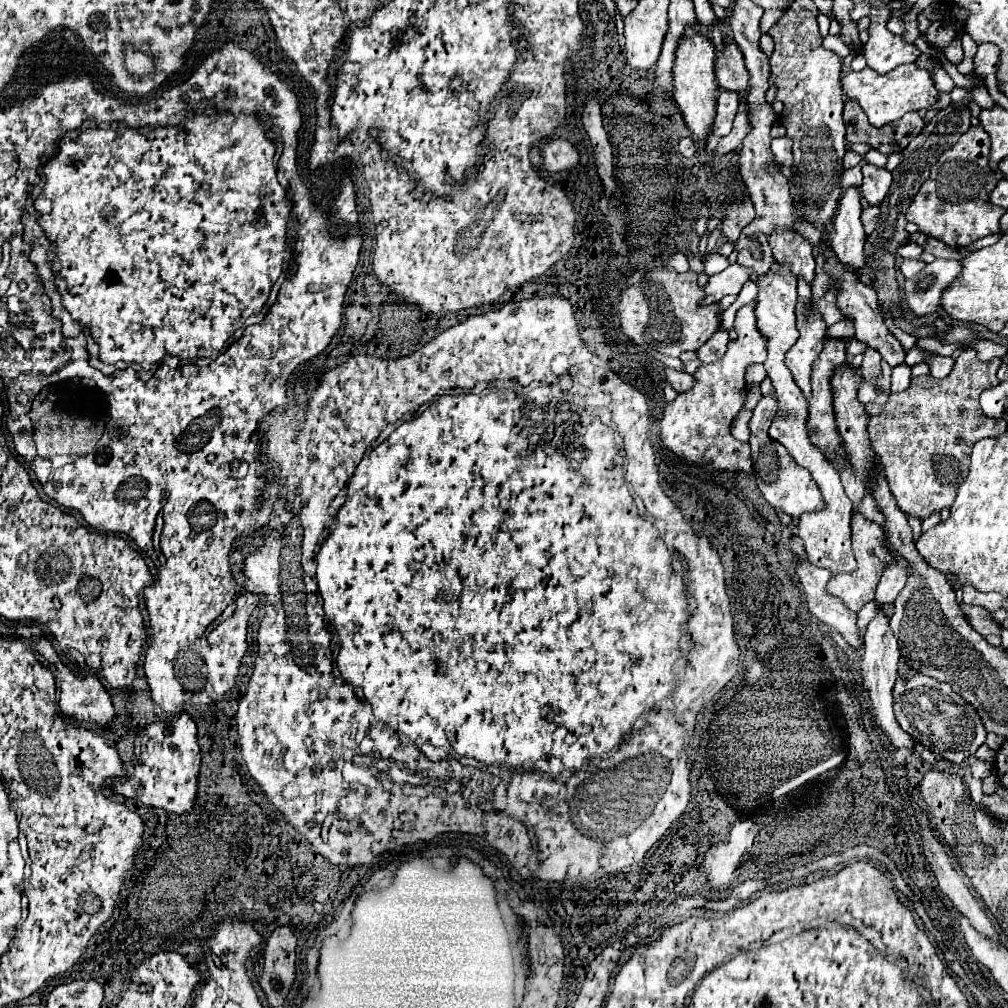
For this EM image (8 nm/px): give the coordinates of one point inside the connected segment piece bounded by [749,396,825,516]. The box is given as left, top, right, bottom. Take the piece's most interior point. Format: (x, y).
(775, 472)

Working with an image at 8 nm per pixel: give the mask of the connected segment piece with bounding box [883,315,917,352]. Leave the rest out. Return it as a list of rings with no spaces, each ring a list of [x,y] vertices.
[[[883,315],[884,322],[887,328],[893,333],[893,335],[901,342],[906,352],[908,352],[916,344],[916,338],[912,335],[909,335],[901,328],[899,328],[894,320],[886,315]]]

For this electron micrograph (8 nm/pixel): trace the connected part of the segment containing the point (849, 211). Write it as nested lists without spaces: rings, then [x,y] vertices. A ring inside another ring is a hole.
[[[849,186],[847,194],[839,202],[831,248],[839,264],[851,270],[861,270],[865,266],[865,252],[863,252],[865,232],[859,216],[861,216],[859,190],[855,186]]]

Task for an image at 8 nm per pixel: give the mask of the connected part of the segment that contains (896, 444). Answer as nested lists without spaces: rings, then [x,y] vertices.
[[[965,348],[947,378],[913,378],[911,386],[903,392],[891,394],[885,406],[865,406],[871,446],[885,466],[891,494],[901,512],[915,518],[927,518],[933,512],[951,506],[957,488],[967,478],[975,442],[1005,432],[1007,422],[985,418],[977,402],[985,388],[999,384],[996,375],[999,366],[1001,358],[981,362],[975,350]]]

